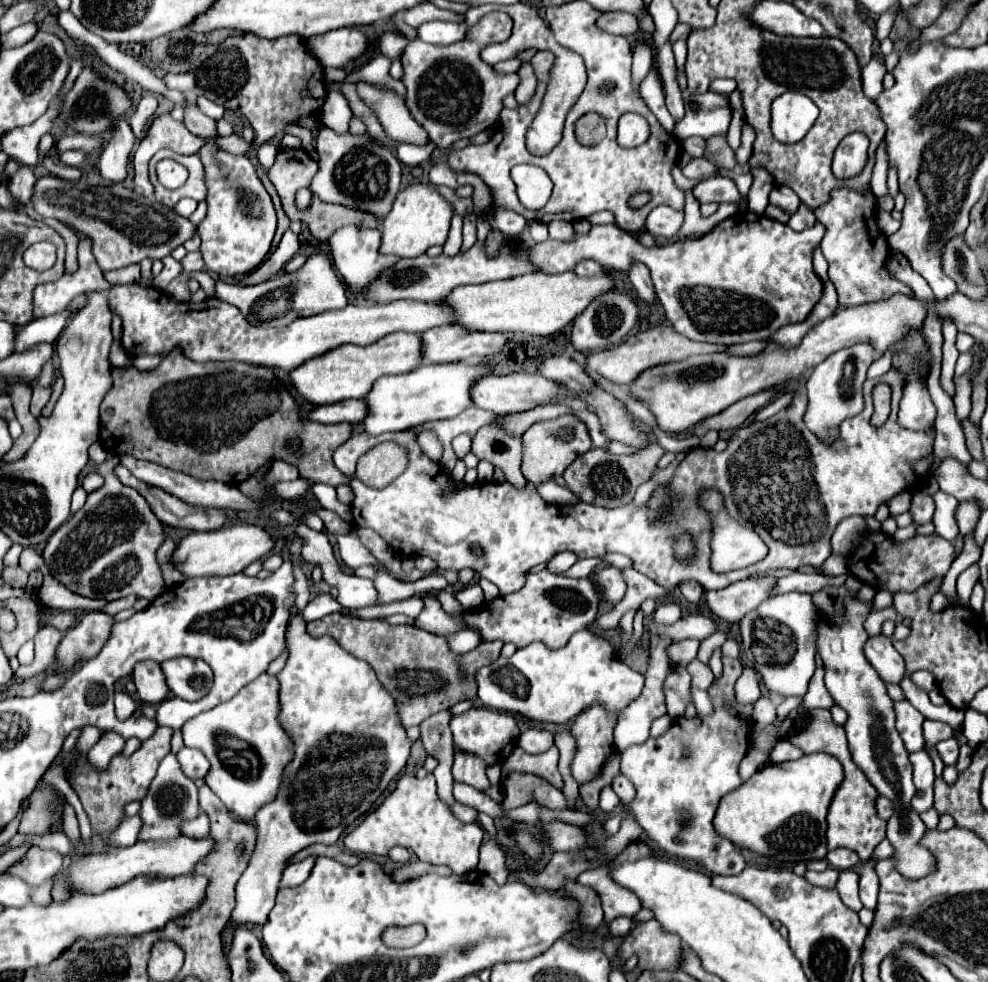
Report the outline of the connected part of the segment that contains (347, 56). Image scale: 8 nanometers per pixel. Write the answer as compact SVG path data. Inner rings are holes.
M337 28L319 34L317 38L307 38L305 48L321 62L321 66L343 68L347 62L353 62L367 52L369 40L365 32L357 28Z

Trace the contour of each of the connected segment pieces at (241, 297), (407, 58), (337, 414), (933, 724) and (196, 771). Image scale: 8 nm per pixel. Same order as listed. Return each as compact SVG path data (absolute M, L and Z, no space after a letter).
M311 254L299 270L291 274L275 276L255 286L239 286L239 284L227 284L217 280L215 298L221 298L223 302L237 306L249 324L273 326L273 328L289 326L293 320L303 316L315 316L325 310L345 308L347 304L345 286L325 254Z
M491 12L469 28L469 34L461 42L451 46L429 46L417 40L409 42L403 50L401 64L405 72L407 108L439 148L447 148L461 138L471 138L495 124L503 110L503 98L515 94L519 74L497 74L480 58L480 52L487 44L507 40L512 28L513 21L507 13Z
M345 400L345 402L317 406L315 410L309 412L307 420L309 422L349 422L349 424L359 424L365 418L365 414L367 414L365 402Z
M925 720L922 728L926 745L929 747L937 746L937 742L941 742L941 740L945 740L945 738L951 738L951 736L953 736L951 726L949 726L949 724L945 724L945 722Z
M183 748L179 754L177 754L177 760L183 768L183 772L189 776L189 778L205 778L207 772L209 772L209 760L199 752L199 750L191 750L191 748Z

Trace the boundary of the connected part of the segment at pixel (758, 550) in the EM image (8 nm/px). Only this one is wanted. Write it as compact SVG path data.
M704 490L701 492L701 506L709 512L713 520L713 536L711 539L713 556L711 556L710 564L715 572L729 572L729 570L745 568L745 566L765 558L767 546L759 538L759 534L749 530L749 526L741 526L740 523L729 516L723 502L723 497L719 492L716 490Z

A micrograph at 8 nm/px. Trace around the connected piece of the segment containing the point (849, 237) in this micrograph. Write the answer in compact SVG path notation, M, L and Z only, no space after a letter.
M847 188L833 190L831 200L825 204L825 238L823 238L823 256L829 262L829 280L835 284L841 302L857 302L863 292L873 292L873 302L889 298L891 294L907 294L911 290L891 280L885 272L885 260L889 258L889 244L885 234L877 228L875 222L875 196L859 194Z

